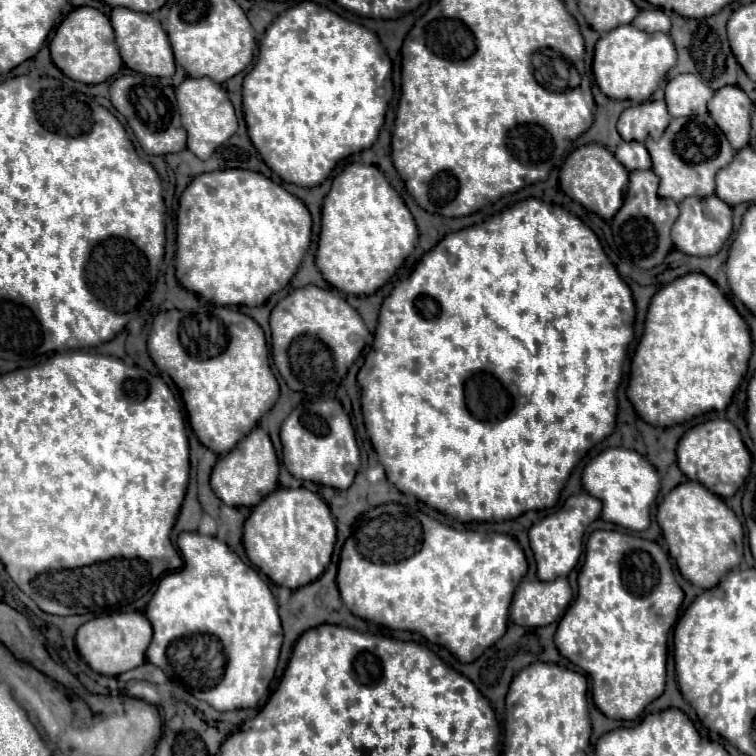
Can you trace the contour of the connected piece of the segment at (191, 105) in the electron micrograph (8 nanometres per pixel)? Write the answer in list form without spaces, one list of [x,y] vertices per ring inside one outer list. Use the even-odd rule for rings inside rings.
[[[185,78],[177,88],[177,106],[183,128],[187,130],[187,148],[201,160],[207,160],[227,138],[237,132],[235,108],[227,96],[227,90],[211,78]]]

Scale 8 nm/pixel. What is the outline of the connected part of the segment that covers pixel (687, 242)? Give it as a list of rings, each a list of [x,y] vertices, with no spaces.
[[[707,196],[707,198],[685,198],[679,204],[679,218],[675,220],[671,228],[671,238],[677,250],[689,256],[713,256],[721,250],[721,246],[727,242],[733,222],[731,222],[731,206],[725,204],[717,196]]]

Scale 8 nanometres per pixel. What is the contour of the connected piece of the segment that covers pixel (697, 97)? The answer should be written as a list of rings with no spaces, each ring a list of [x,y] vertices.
[[[679,74],[667,82],[665,102],[673,118],[693,116],[707,112],[707,100],[713,96],[713,90],[697,78],[697,74]]]

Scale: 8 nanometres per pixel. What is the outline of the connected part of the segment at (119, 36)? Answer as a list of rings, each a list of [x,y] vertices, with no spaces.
[[[113,8],[111,24],[115,30],[115,40],[117,40],[121,58],[131,70],[145,76],[159,76],[159,78],[175,74],[175,60],[169,46],[169,38],[159,20],[155,20],[151,14],[145,14],[145,12],[135,12],[129,8]]]

